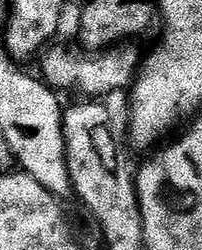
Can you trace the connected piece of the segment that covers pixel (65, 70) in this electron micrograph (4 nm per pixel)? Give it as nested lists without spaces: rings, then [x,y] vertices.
[[[52,45],[43,52],[39,60],[40,71],[45,83],[57,92],[81,91],[84,97],[108,97],[111,91],[131,88],[141,66],[142,51],[136,45],[117,45],[103,51],[89,51],[76,47],[56,47]]]

